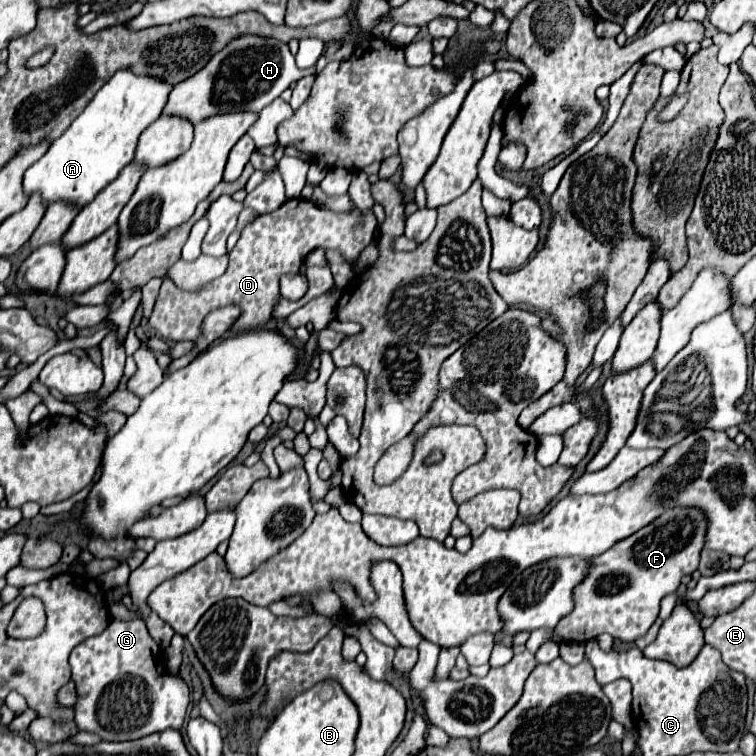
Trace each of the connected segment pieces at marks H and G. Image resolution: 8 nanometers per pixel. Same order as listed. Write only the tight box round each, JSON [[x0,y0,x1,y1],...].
[[162,36,308,124],[70,618,190,742]]

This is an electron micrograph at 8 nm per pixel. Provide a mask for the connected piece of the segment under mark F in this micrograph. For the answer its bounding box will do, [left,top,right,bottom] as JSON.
[554,508,706,642]

